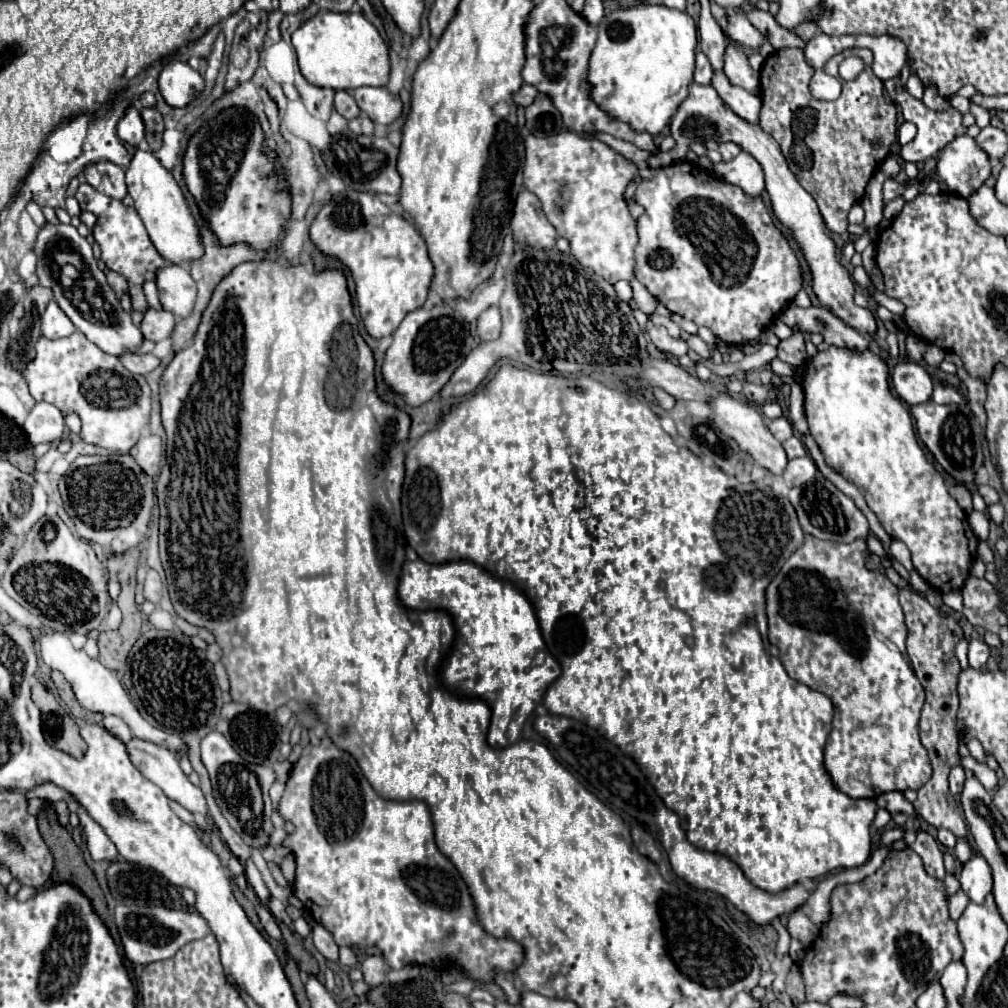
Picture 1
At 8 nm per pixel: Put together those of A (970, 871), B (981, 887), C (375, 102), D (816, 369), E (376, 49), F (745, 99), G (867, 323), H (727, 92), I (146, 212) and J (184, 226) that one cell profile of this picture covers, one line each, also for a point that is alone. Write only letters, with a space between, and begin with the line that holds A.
A B
C
D
E
F H
G
I J

